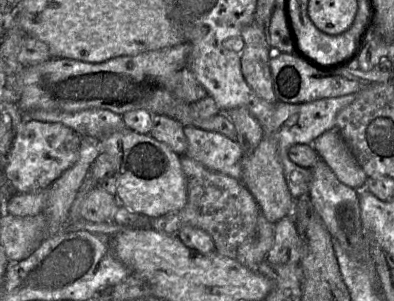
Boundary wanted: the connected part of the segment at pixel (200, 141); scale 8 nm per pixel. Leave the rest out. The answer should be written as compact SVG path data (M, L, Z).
M185 125L183 130L188 141L184 155L209 170L240 179L243 153L235 140L195 126Z

